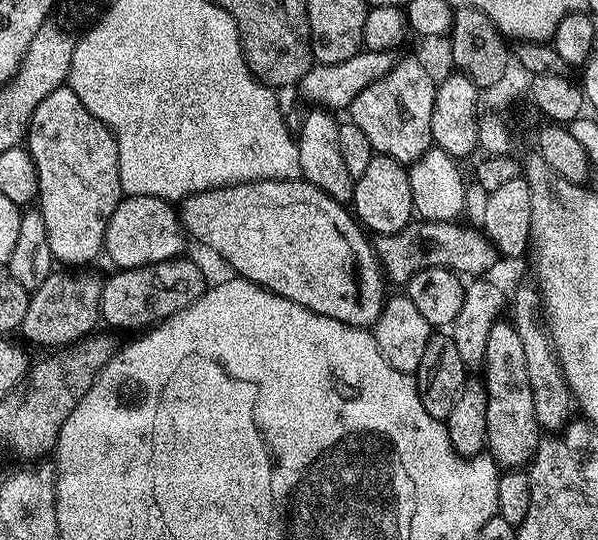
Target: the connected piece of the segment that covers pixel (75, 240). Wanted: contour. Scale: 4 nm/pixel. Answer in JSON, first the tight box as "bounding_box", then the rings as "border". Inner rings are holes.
{"bounding_box":[25,85,125,269],"border":[[[70,85],[53,89],[31,118],[25,136],[27,152],[33,157],[39,174],[39,197],[37,209],[45,217],[45,233],[49,233],[49,249],[52,260],[61,262],[71,269],[79,269],[91,265],[103,251],[105,229],[109,225],[109,217],[113,217],[113,209],[117,209],[119,200],[124,198],[125,181],[119,176],[119,150],[113,133],[85,105],[81,105],[81,97],[73,93]]]}

